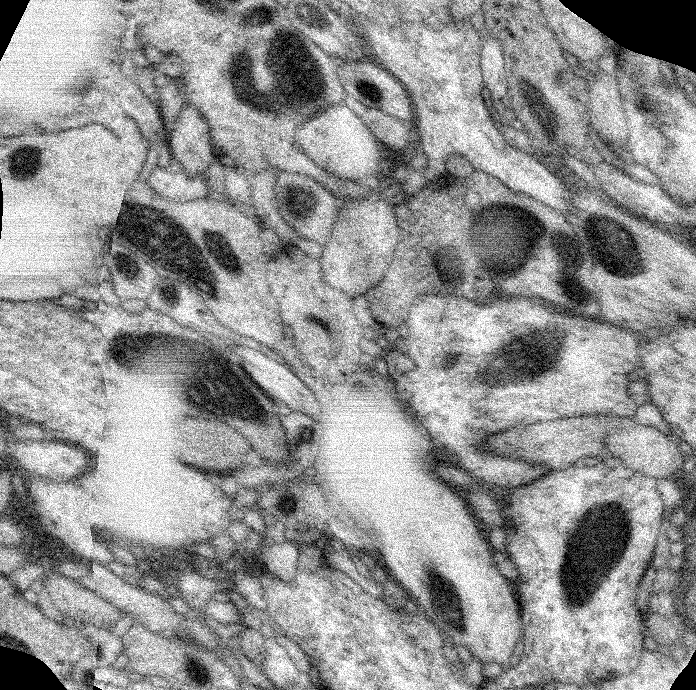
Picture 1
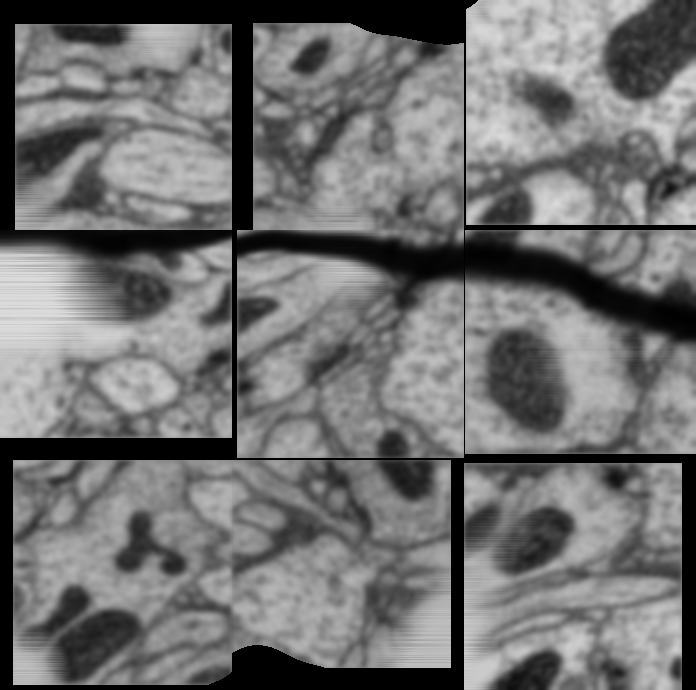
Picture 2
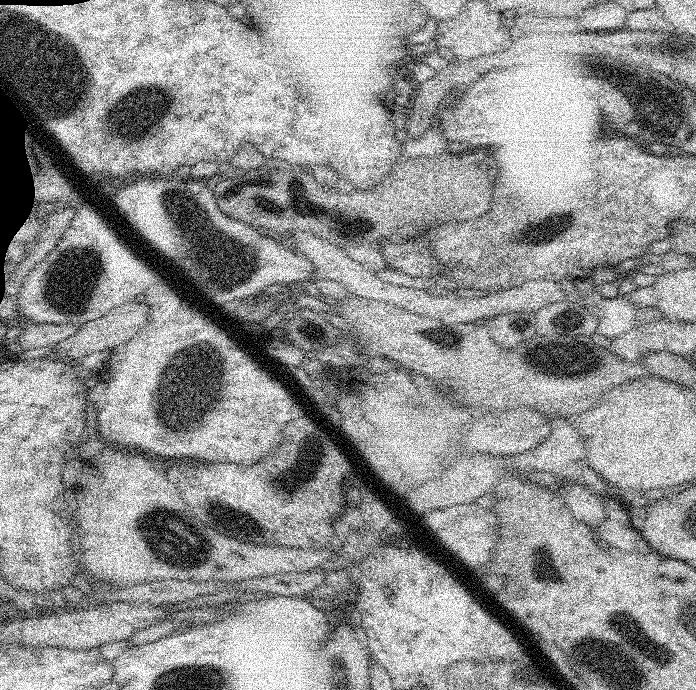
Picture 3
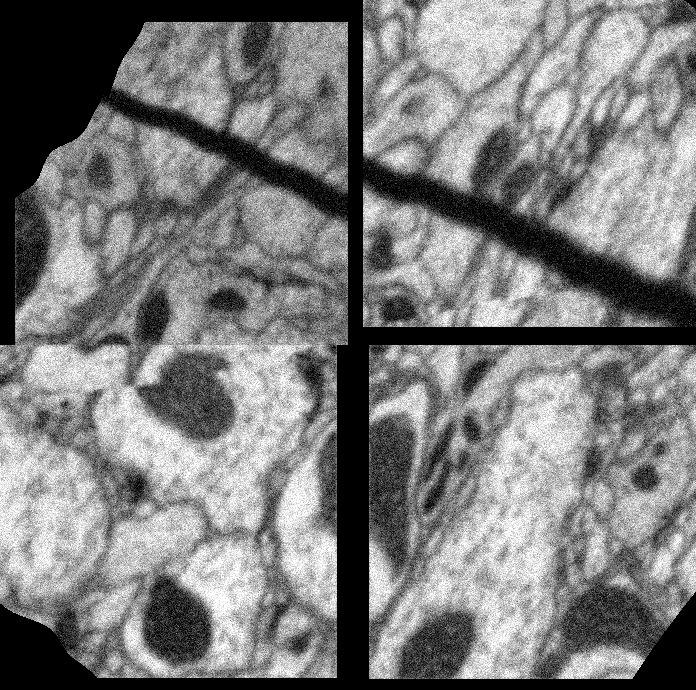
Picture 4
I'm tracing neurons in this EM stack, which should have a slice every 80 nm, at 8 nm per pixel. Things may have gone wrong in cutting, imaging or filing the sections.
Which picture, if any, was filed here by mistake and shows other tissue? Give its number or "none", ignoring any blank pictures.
none

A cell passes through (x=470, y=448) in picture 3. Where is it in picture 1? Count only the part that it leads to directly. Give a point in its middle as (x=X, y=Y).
(x=175, y=185)

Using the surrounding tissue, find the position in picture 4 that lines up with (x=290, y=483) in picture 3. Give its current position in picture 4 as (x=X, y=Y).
(x=206, y=302)

